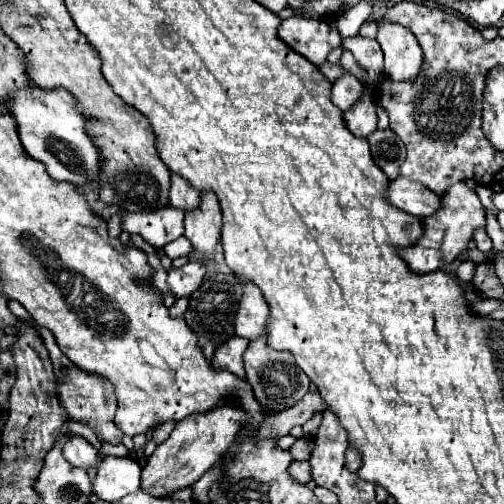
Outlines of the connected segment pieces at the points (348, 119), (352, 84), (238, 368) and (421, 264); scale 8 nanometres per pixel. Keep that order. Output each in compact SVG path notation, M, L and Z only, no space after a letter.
M365 93L365 97L345 113L345 123L355 137L369 137L377 129L375 103L369 93Z
M347 75L347 77L339 77L339 79L333 83L331 99L333 99L333 103L335 103L339 109L347 111L347 109L351 109L351 107L363 97L363 93L365 93L363 83L361 83L357 77Z
M231 337L227 343L223 343L223 347L219 347L219 351L215 351L211 363L215 369L227 369L233 375L241 377L241 381L247 381L245 377L245 367L243 367L243 353L249 347L249 339L245 337Z
M455 183L443 193L443 209L439 209L437 215L425 217L423 227L427 235L407 251L401 251L405 263L415 273L437 271L455 261L461 253L465 253L469 249L469 243L473 241L473 233L487 227L487 213L475 191L471 191L465 183Z

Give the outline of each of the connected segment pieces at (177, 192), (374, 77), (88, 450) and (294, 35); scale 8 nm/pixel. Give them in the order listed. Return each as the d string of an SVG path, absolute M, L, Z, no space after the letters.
M171 175L171 189L169 189L171 207L181 211L193 211L199 207L199 199L201 197L195 195L195 191L191 191L191 187L187 187L187 183L179 179L179 175Z
M361 35L343 39L343 47L349 49L359 67L365 69L371 85L377 85L383 79L383 53L375 39L365 39Z
M71 435L67 447L63 447L63 455L69 463L73 463L75 467L81 467L81 469L99 469L99 463L101 463L101 457L99 457L99 451L83 437L79 435Z
M289 17L279 25L279 37L317 67L327 61L329 51L341 47L341 35L331 19Z

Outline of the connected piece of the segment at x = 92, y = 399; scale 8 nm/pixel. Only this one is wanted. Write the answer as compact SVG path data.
M71 367L69 375L59 381L59 399L63 399L63 407L67 407L69 417L77 423L87 425L101 441L107 441L107 443L113 443L113 445L121 443L123 433L113 423L117 401L115 401L113 387L107 379L97 377L97 375L89 375L85 371L81 371L79 367Z

